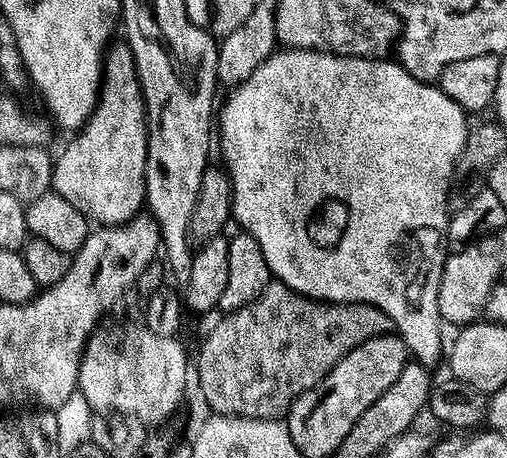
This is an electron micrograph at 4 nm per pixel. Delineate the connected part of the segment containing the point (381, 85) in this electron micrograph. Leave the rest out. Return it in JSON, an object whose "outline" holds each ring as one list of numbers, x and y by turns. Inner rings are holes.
{"outline":[[283,48,271,53,269,58,265,58,265,62,261,62,261,66,257,66,255,70,247,78,245,82,234,85,230,89,231,97,222,104,217,112,217,148,223,151,222,163,227,169,227,173,231,175,231,215,234,223,238,225,242,231,248,232,253,238,257,238,257,246,261,246,261,254,265,254,265,262,269,266,272,277,280,284,287,284,293,290,297,290,306,296,312,296,315,300,332,300,335,304,368,304,369,306,377,306,377,310,385,310,385,314,389,314,389,318,395,323,395,332,405,342,408,353,413,357,414,363,424,364,426,368,434,369,435,363,445,356,445,340,443,344,444,325,439,319,439,311,437,310,437,286,441,282,441,270,443,269,443,261,445,259,445,241,447,239,447,221,449,219,449,193,453,188,455,178,455,163,461,154,461,150,467,141,469,131,468,113,464,112,461,106,457,106,457,102,453,102,453,98,446,96,434,83,424,82,413,78,413,74,409,74,403,68,403,65,391,58,364,58,362,56,341,56,326,50,316,50,313,48]]}

